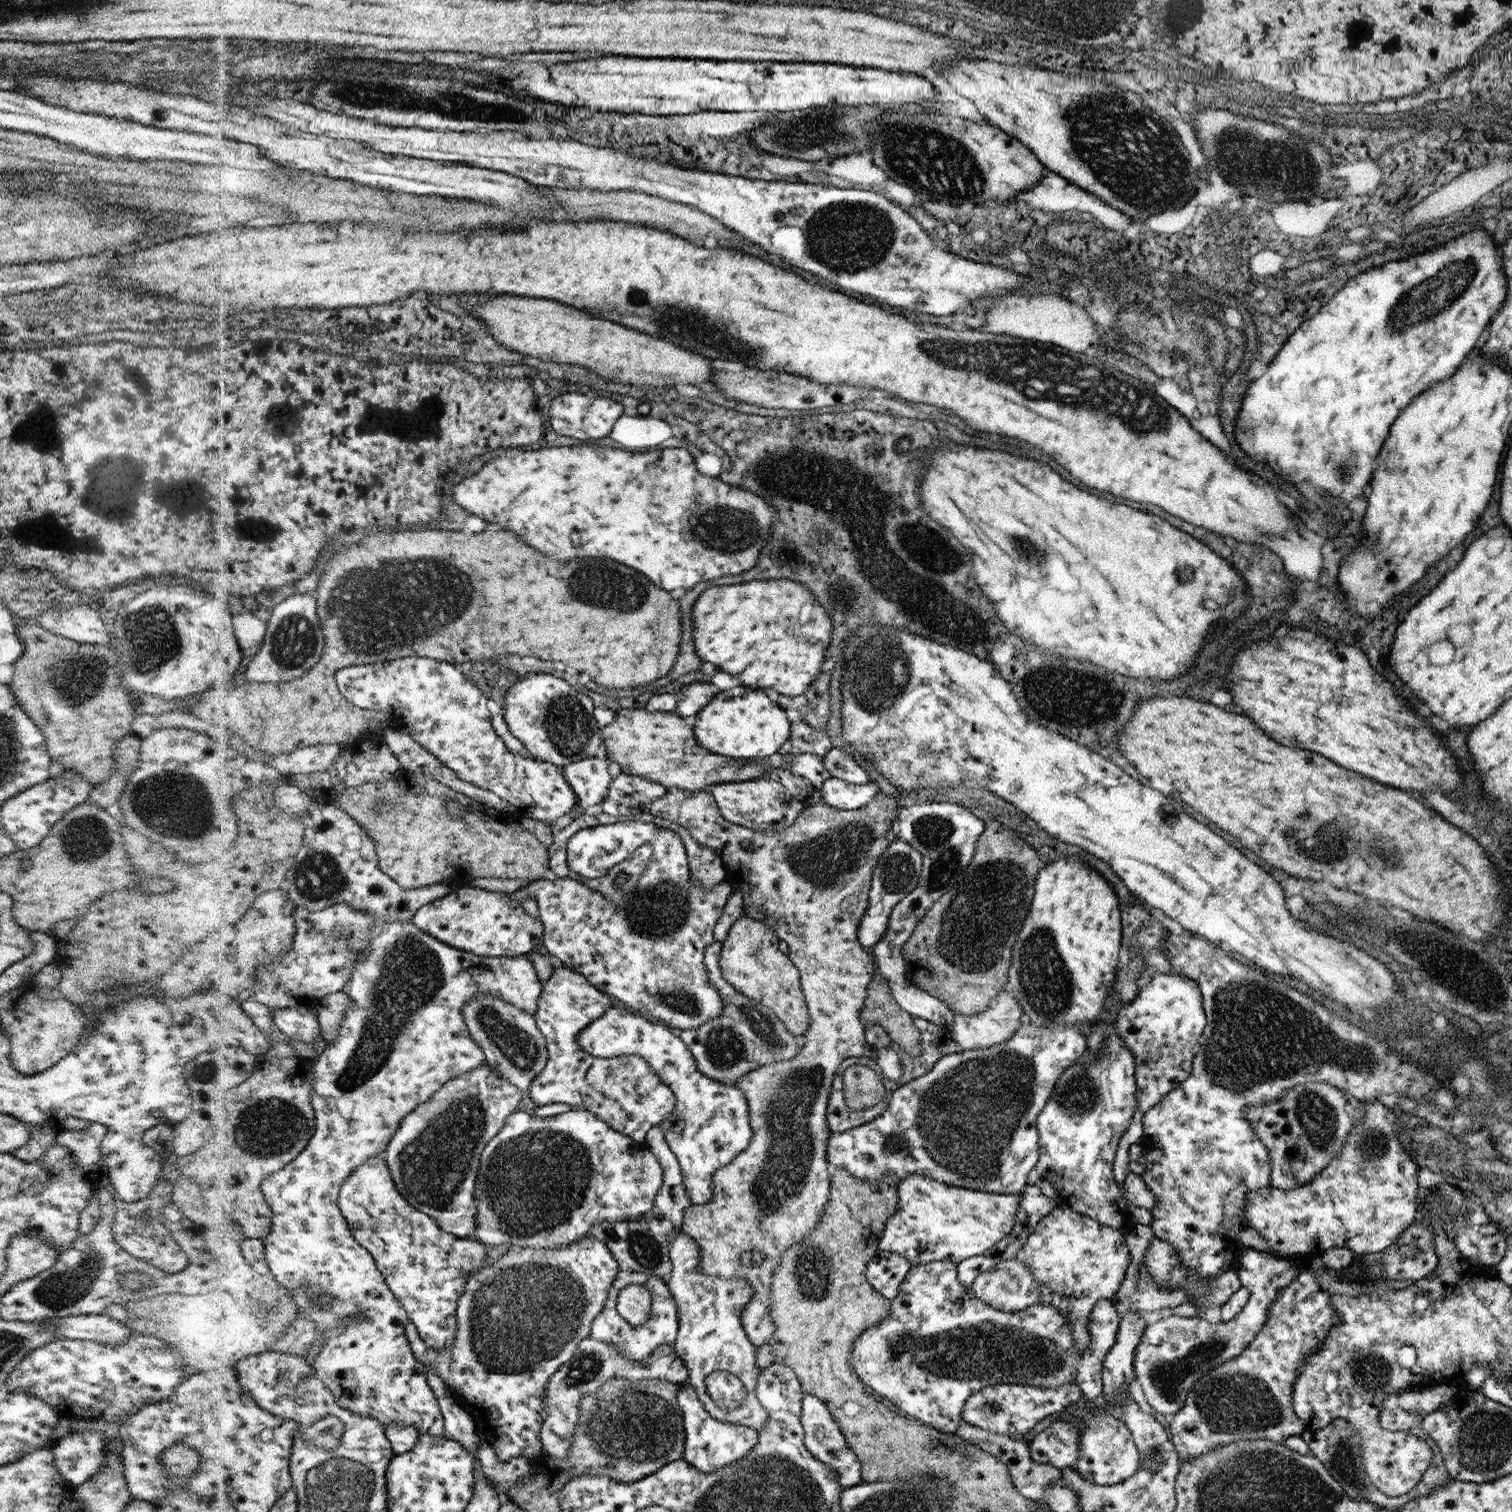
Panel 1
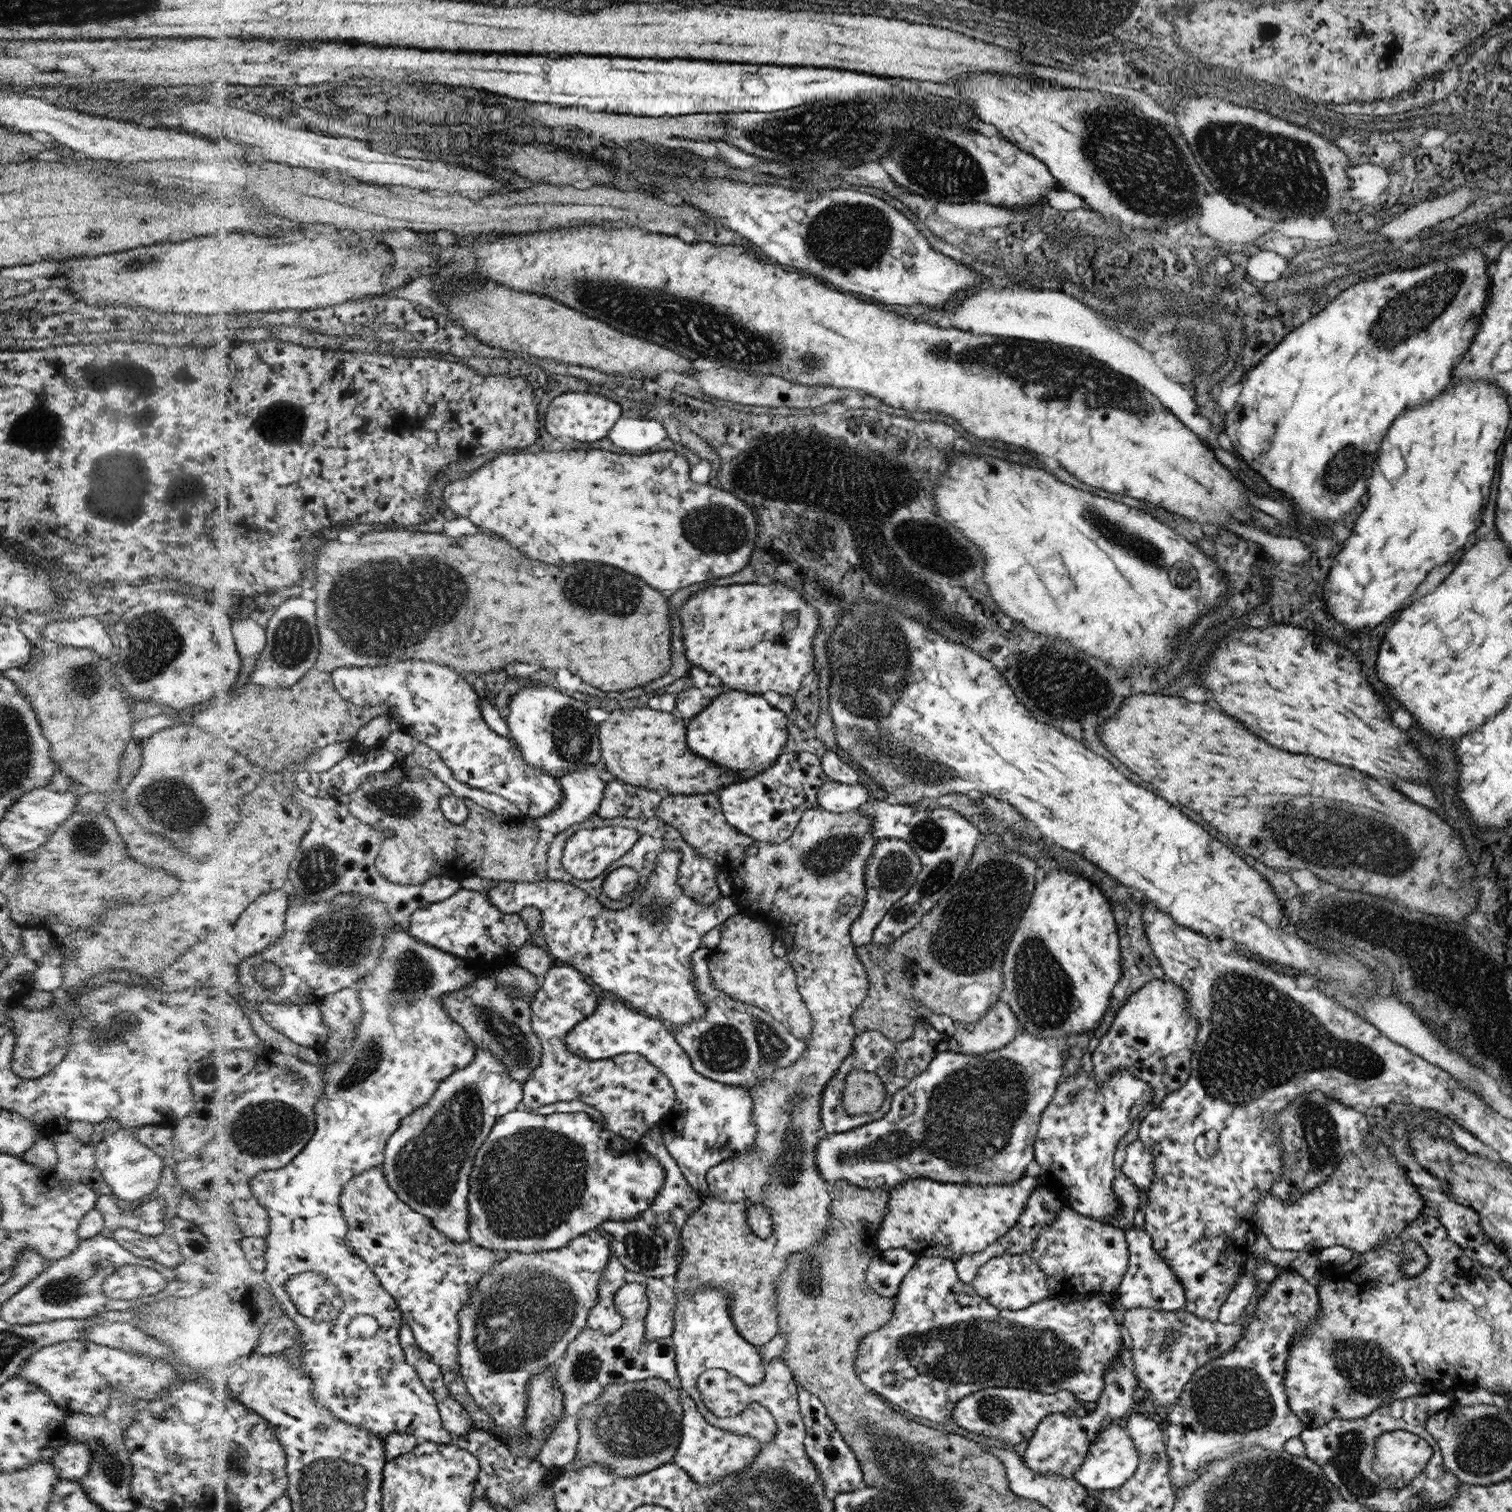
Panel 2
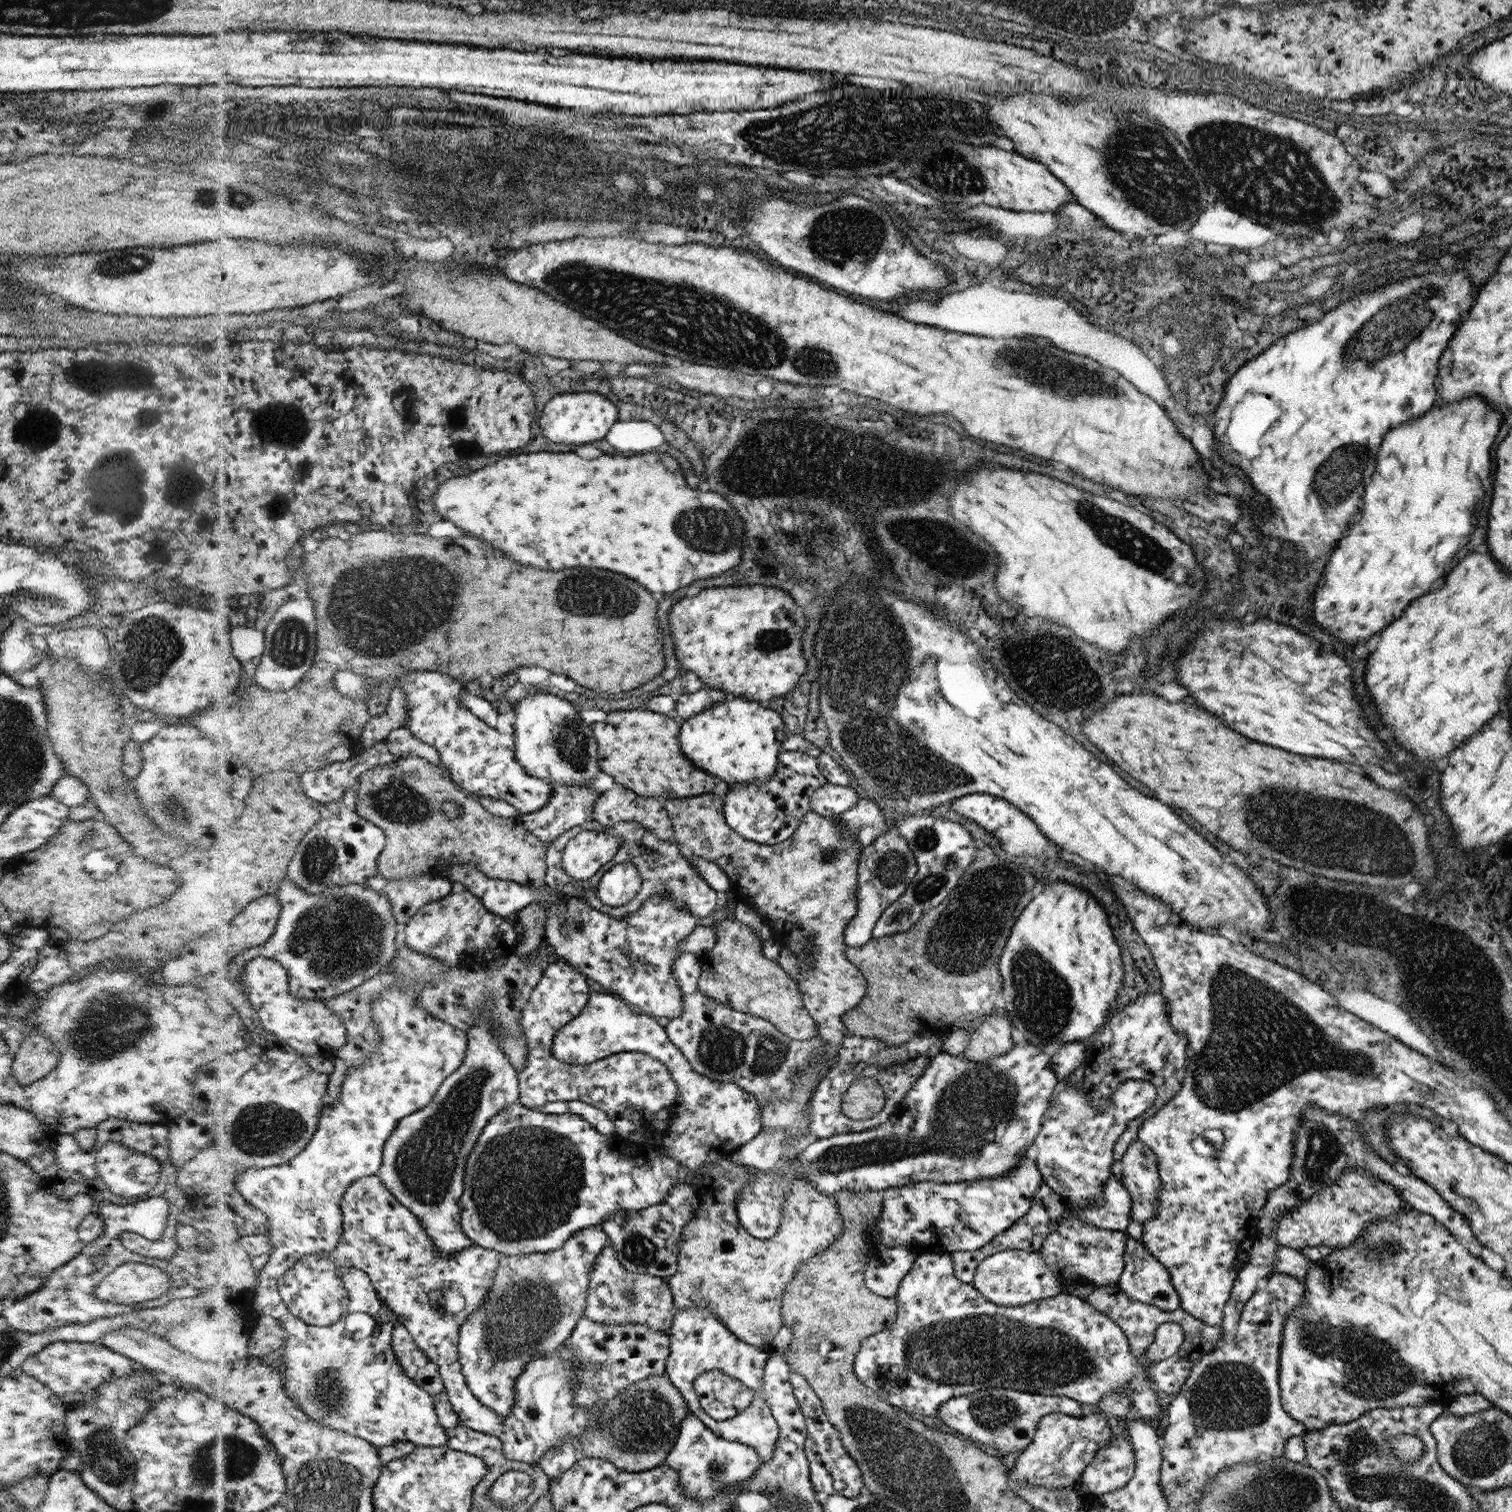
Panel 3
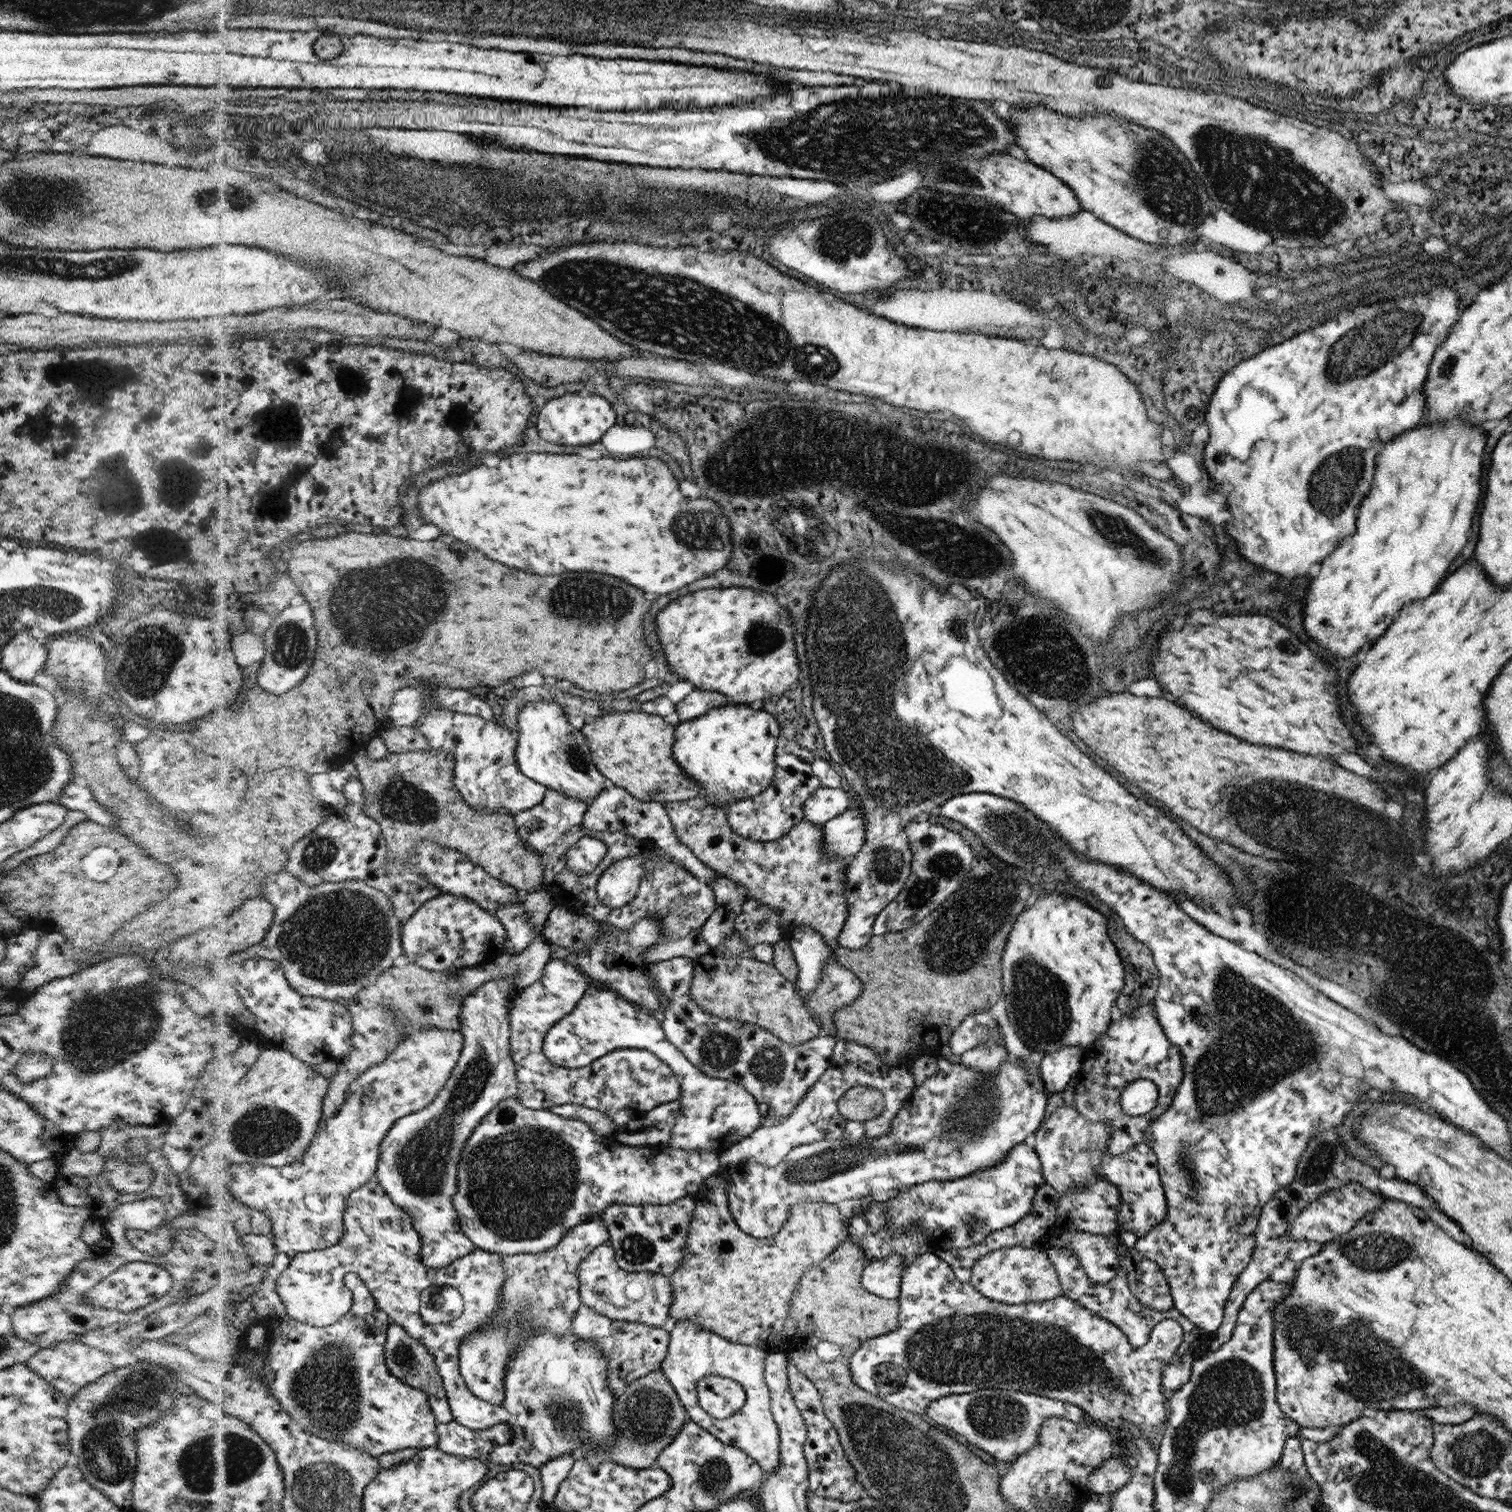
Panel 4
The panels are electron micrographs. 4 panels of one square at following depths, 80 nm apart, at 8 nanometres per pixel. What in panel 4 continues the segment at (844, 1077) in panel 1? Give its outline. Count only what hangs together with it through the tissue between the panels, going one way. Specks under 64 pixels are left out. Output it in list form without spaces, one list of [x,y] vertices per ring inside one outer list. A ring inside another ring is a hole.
[[[852,1086],[837,1098],[837,1113],[844,1119],[868,1123],[870,1119],[887,1112],[886,1096],[871,1086]]]

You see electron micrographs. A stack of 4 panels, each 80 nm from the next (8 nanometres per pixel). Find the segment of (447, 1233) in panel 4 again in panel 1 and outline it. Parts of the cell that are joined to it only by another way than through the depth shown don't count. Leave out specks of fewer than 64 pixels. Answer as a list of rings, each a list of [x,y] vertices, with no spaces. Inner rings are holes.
[[[485,1060],[484,1065],[446,1082],[433,1099],[418,1105],[413,1113],[407,1115],[388,1144],[385,1157],[395,1185],[409,1205],[432,1216],[443,1231],[467,1239],[477,1227],[474,1216],[477,1215],[478,1206],[475,1206],[474,1192],[482,1148],[498,1134],[499,1128],[505,1124],[506,1116],[517,1110],[519,1100],[519,1088],[500,1077]]]

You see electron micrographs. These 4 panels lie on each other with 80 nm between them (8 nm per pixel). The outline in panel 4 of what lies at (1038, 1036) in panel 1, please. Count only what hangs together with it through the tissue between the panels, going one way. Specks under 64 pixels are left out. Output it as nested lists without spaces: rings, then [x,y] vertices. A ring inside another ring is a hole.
[[[1008,1056],[1000,1063],[998,1070],[995,1072],[977,1072],[973,1068],[967,1068],[966,1065],[945,1060],[941,1057],[936,1057],[938,1072],[933,1076],[926,1078],[919,1086],[915,1086],[909,1093],[908,1098],[901,1105],[901,1108],[894,1114],[893,1120],[890,1122],[891,1128],[879,1138],[866,1138],[865,1140],[817,1140],[807,1144],[790,1148],[787,1154],[780,1160],[777,1166],[763,1166],[761,1164],[747,1164],[747,1162],[740,1162],[735,1165],[727,1165],[726,1168],[719,1168],[715,1174],[725,1178],[728,1188],[730,1215],[736,1221],[738,1228],[743,1233],[749,1234],[751,1237],[759,1239],[770,1239],[772,1236],[778,1234],[783,1225],[786,1223],[787,1215],[790,1214],[790,1208],[795,1204],[803,1203],[803,1201],[822,1201],[823,1203],[836,1205],[842,1200],[859,1199],[860,1197],[870,1197],[871,1194],[878,1190],[901,1190],[903,1188],[911,1187],[919,1183],[927,1183],[928,1181],[947,1182],[951,1180],[959,1180],[973,1175],[975,1172],[987,1170],[987,1168],[998,1167],[999,1164],[1005,1162],[1007,1154],[1023,1139],[1027,1134],[1031,1134],[1038,1130],[1040,1122],[1043,1120],[1045,1114],[1045,1100],[1046,1087],[1045,1081],[1042,1080],[1041,1069],[1038,1065],[1033,1065],[1031,1061]]]

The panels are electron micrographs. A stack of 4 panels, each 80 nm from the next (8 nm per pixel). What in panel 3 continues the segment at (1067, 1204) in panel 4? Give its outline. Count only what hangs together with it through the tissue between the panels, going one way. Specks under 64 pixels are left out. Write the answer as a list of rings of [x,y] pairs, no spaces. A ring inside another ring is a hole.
[[[1115,1177],[1103,1184],[1101,1202],[1089,1208],[1075,1209],[1066,1206],[1070,1214],[1077,1216],[1085,1224],[1091,1224],[1097,1229],[1125,1231],[1128,1224],[1128,1212],[1131,1208],[1131,1197]]]

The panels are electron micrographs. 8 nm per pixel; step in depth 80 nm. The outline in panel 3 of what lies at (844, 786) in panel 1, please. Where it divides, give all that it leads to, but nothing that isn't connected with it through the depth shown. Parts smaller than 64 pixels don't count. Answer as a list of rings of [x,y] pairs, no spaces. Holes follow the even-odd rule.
[[[825,783],[811,794],[809,808],[819,816],[836,816],[859,802],[851,787]]]

